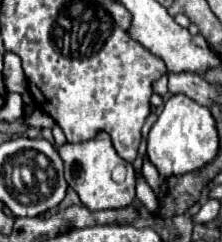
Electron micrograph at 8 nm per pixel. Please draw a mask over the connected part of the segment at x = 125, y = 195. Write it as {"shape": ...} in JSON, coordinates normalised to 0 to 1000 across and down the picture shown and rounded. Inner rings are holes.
{"shape":[[[446,537],[419,570],[383,579],[383,587],[293,587],[275,603],[257,603],[257,628],[284,661],[284,702],[293,702],[293,744],[302,760],[356,802],[365,835],[401,860],[401,868],[491,868],[491,860],[554,860],[581,851],[608,826],[608,702],[599,686],[554,661],[509,587],[500,562],[473,537]],[[527,678],[554,678],[572,694],[572,736],[554,752],[518,752],[500,736],[500,711]]]}

